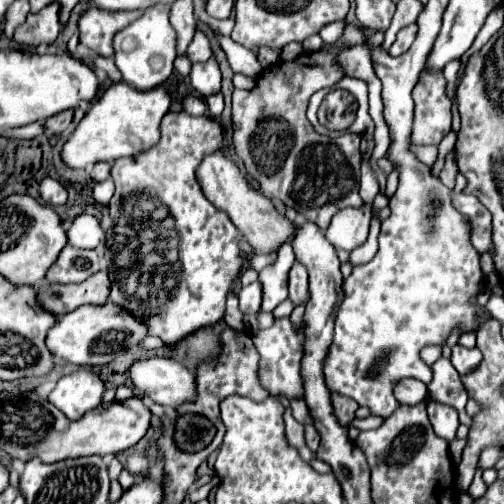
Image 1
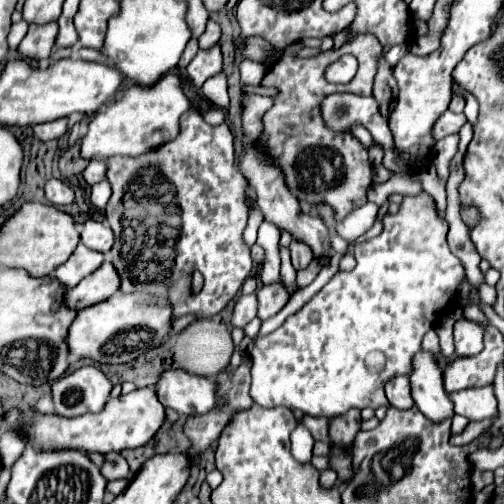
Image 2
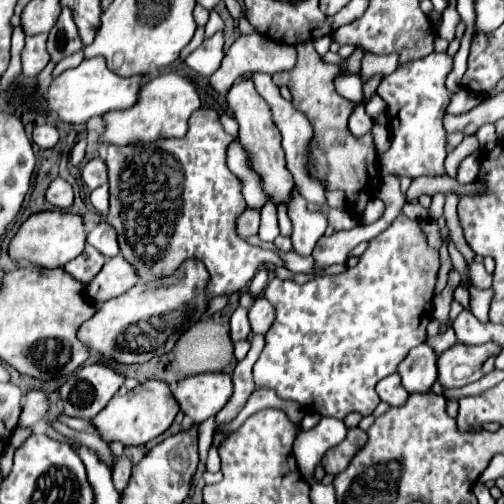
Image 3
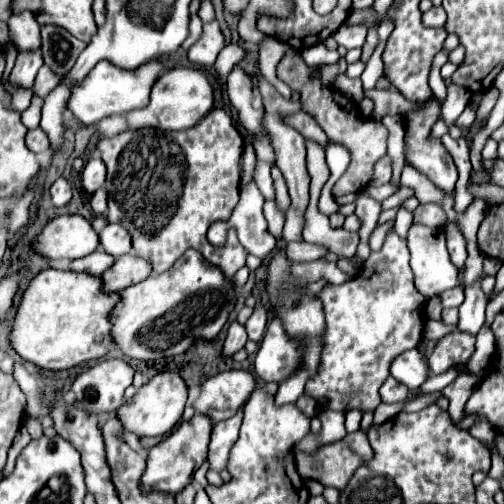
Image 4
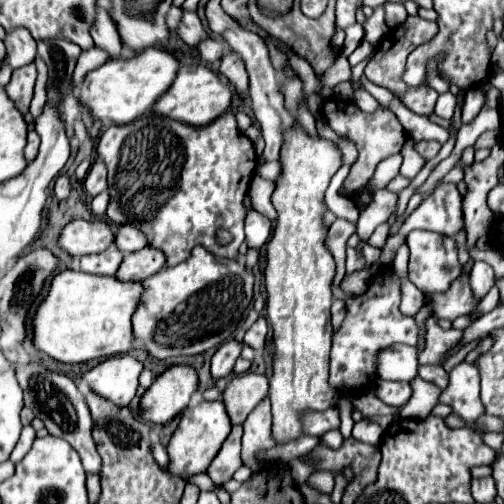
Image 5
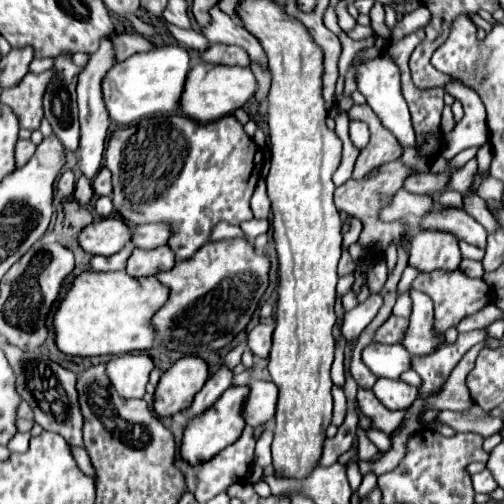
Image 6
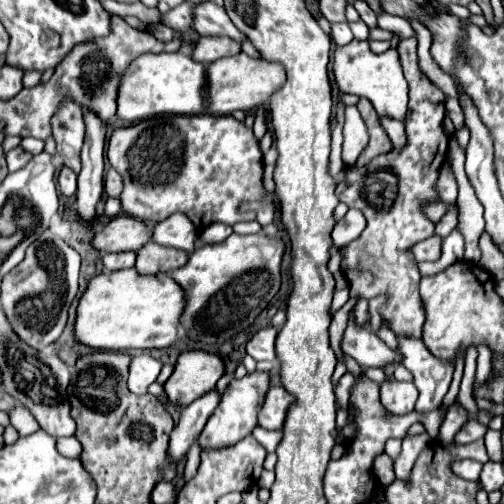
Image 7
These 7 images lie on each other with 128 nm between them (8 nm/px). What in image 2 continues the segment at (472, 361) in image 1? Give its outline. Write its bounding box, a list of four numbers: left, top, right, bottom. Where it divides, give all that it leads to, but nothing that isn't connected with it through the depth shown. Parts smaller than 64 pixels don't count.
[454,320,486,356]

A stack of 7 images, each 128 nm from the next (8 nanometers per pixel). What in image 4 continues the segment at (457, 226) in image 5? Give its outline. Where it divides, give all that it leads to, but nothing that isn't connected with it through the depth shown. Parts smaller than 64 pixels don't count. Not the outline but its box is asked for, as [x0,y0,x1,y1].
[406,98,458,228]

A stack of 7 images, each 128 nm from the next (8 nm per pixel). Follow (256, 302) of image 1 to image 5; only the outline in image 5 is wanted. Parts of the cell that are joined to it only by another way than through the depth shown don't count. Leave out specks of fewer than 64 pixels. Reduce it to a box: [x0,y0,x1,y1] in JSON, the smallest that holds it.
[212,340,240,380]

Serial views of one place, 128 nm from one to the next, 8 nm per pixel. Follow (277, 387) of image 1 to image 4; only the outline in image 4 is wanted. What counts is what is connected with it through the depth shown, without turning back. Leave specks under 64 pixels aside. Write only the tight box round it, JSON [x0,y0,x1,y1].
[254,232,426,410]

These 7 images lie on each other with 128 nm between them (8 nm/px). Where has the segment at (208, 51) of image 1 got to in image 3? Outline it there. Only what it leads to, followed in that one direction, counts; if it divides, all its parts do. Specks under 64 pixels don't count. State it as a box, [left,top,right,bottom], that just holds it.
[206,10,224,36]

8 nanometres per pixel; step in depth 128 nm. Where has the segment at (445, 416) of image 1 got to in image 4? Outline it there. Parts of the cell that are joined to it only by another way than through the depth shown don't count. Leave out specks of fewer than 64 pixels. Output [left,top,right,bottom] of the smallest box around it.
[390,350,428,390]

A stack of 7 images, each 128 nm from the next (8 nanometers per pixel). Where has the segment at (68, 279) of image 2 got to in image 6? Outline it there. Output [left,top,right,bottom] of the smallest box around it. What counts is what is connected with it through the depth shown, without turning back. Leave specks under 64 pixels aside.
[90,244,134,272]

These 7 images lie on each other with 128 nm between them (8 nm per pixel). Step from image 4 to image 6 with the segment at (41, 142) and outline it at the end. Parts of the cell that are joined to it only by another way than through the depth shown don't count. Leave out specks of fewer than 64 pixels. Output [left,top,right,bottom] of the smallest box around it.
[16,140,36,168]

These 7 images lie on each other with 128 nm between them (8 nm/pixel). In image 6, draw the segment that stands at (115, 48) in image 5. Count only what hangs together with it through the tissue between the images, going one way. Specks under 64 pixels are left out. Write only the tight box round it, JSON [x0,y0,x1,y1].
[78,38,114,180]

